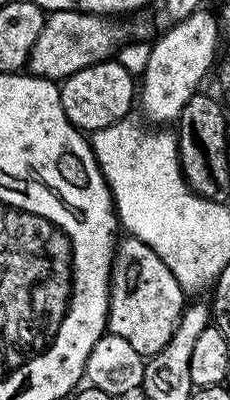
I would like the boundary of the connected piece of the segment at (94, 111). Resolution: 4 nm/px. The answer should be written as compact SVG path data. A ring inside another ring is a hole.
M118 59L101 61L92 67L84 67L84 71L76 71L76 75L66 78L60 85L60 103L64 107L64 115L78 129L93 135L98 129L108 127L117 121L127 120L131 116L130 108L136 105L136 77L129 73Z

